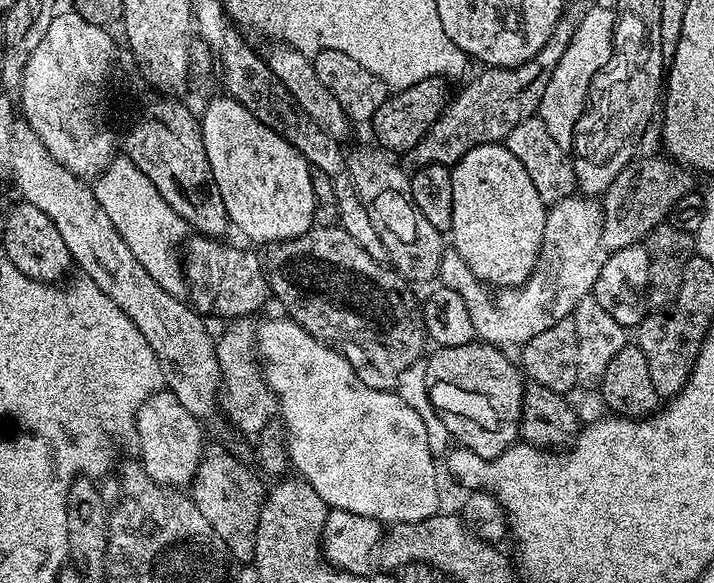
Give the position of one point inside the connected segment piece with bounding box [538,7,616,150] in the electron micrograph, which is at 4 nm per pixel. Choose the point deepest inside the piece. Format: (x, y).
(590, 48)

